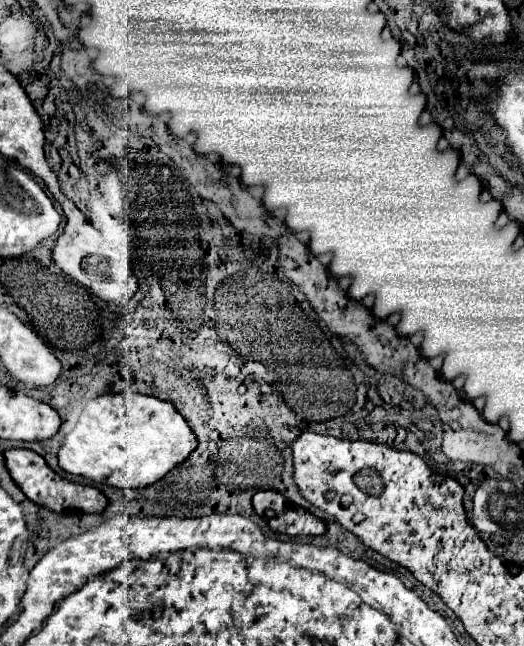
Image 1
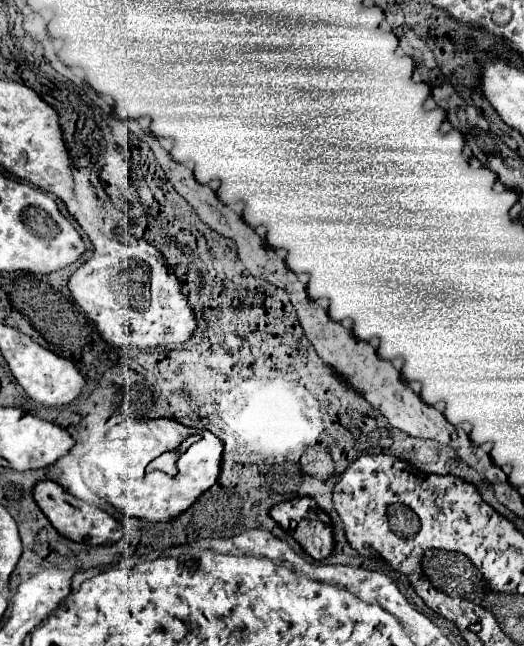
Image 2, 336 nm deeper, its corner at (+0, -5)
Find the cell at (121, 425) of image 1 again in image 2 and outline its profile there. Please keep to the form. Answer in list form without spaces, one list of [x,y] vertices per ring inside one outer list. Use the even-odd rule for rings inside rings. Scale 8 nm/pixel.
[[[126,419],[110,429],[106,439],[82,457],[82,477],[98,497],[102,497],[128,517],[138,517],[144,521],[170,521],[192,507],[194,501],[216,483],[222,469],[222,449],[222,441],[210,431],[184,427],[182,423],[172,419]],[[194,433],[200,433],[202,441],[190,445],[184,453],[178,455],[176,477],[168,477],[160,471],[146,475],[144,469],[152,459],[162,455],[166,447],[170,449],[176,439],[186,439]]]

